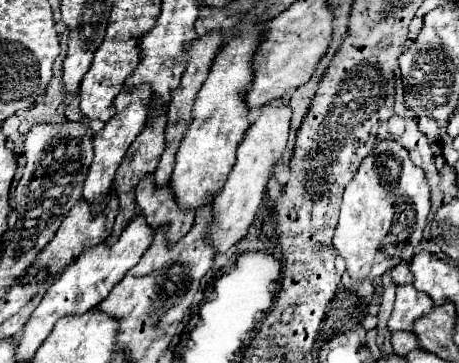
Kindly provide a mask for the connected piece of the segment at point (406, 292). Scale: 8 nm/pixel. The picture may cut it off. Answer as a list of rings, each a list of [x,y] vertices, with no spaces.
[[[413,285],[397,287],[397,299],[395,309],[389,319],[389,331],[409,331],[413,333],[415,319],[431,313],[431,297],[423,295],[423,291],[417,291]]]

